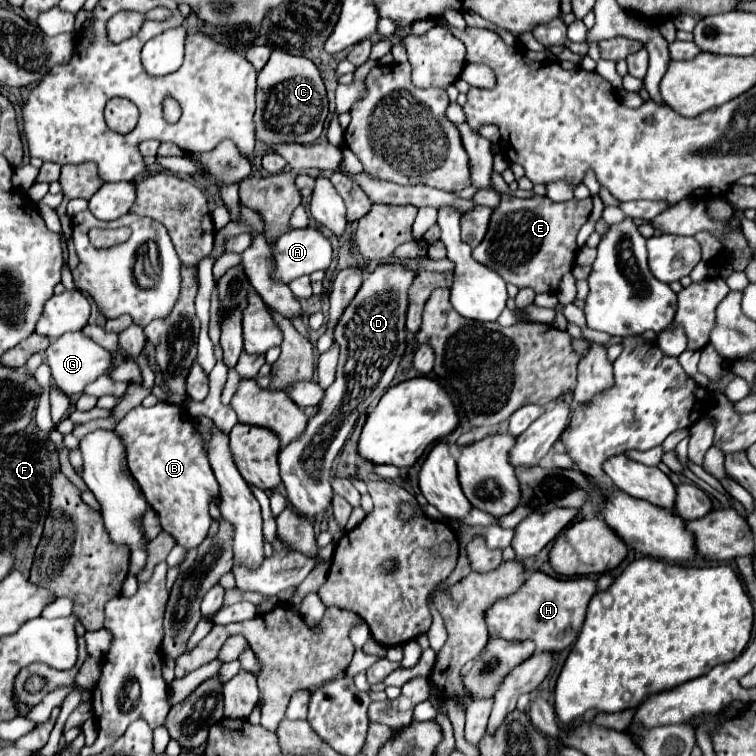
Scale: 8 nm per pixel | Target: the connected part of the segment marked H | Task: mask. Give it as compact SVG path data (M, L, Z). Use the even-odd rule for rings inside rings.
M532 572L516 594L494 604L486 612L486 624L492 638L504 640L532 640L536 650L562 652L574 644L586 616L586 606L596 594L594 578L552 578L544 572Z

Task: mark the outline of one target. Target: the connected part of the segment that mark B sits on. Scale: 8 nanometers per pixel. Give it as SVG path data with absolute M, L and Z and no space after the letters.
M168 400L152 408L138 406L118 422L114 432L126 448L130 474L140 482L146 500L158 512L162 528L174 536L186 552L200 546L212 524L208 504L218 496L218 482L210 470L202 438L196 434L184 406L170 404Z

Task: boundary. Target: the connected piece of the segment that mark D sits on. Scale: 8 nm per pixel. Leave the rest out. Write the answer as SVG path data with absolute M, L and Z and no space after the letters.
M400 262L378 266L366 274L358 294L342 314L334 328L334 340L340 344L340 360L336 380L324 390L318 412L308 420L306 430L280 452L280 474L286 486L286 498L294 510L306 518L314 518L330 508L332 462L348 440L360 414L366 414L370 404L390 388L396 368L406 350L406 306L408 288L414 272Z

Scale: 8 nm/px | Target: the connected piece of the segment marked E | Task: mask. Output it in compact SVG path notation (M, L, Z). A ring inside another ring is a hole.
M502 194L498 210L492 212L490 228L472 258L490 266L506 282L518 288L532 288L536 292L556 292L564 274L572 272L576 260L576 234L592 212L592 198L552 202L550 198L510 198ZM572 262L572 264L570 264Z

